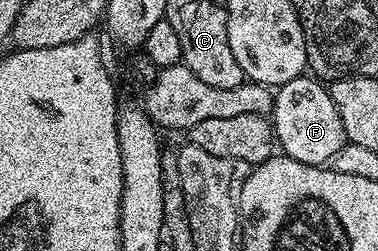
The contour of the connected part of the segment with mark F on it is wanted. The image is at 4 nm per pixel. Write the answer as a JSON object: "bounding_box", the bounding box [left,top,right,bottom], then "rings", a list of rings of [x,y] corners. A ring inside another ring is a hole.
{"bounding_box":[269,76,347,166],"rings":[[[311,76],[294,78],[289,80],[289,84],[278,87],[273,94],[273,105],[269,115],[269,121],[275,131],[275,140],[278,149],[286,157],[297,160],[301,164],[310,166],[327,166],[337,152],[347,143],[345,128],[341,124],[341,116],[331,99],[331,91],[322,81]]]}

